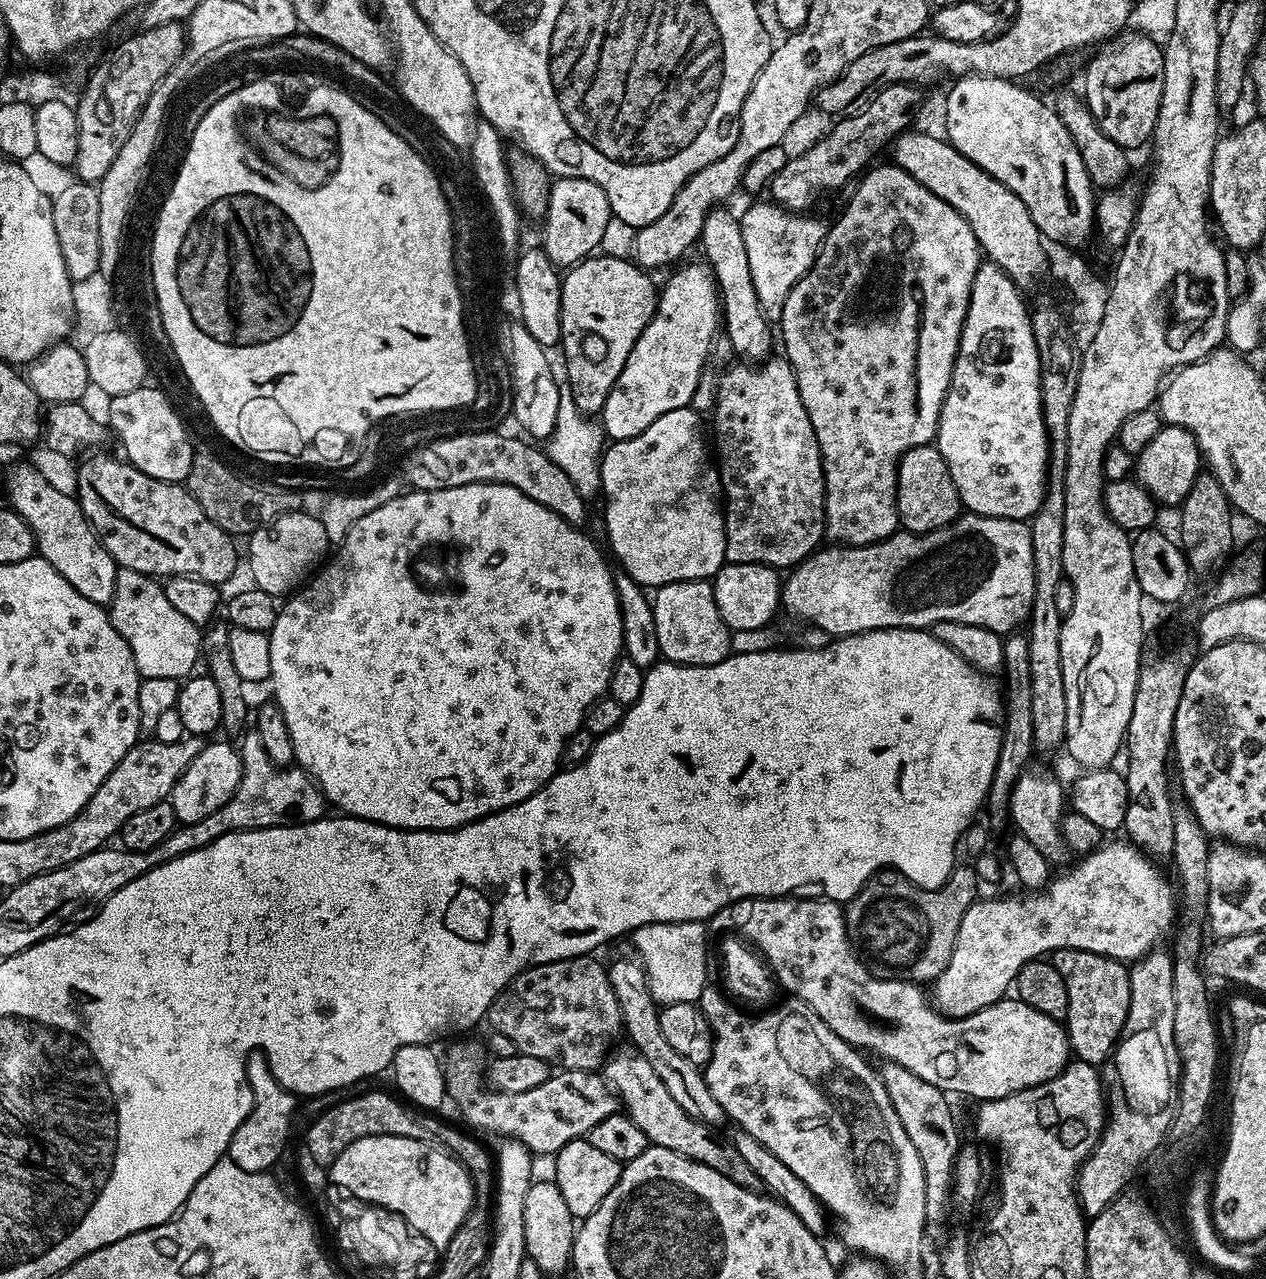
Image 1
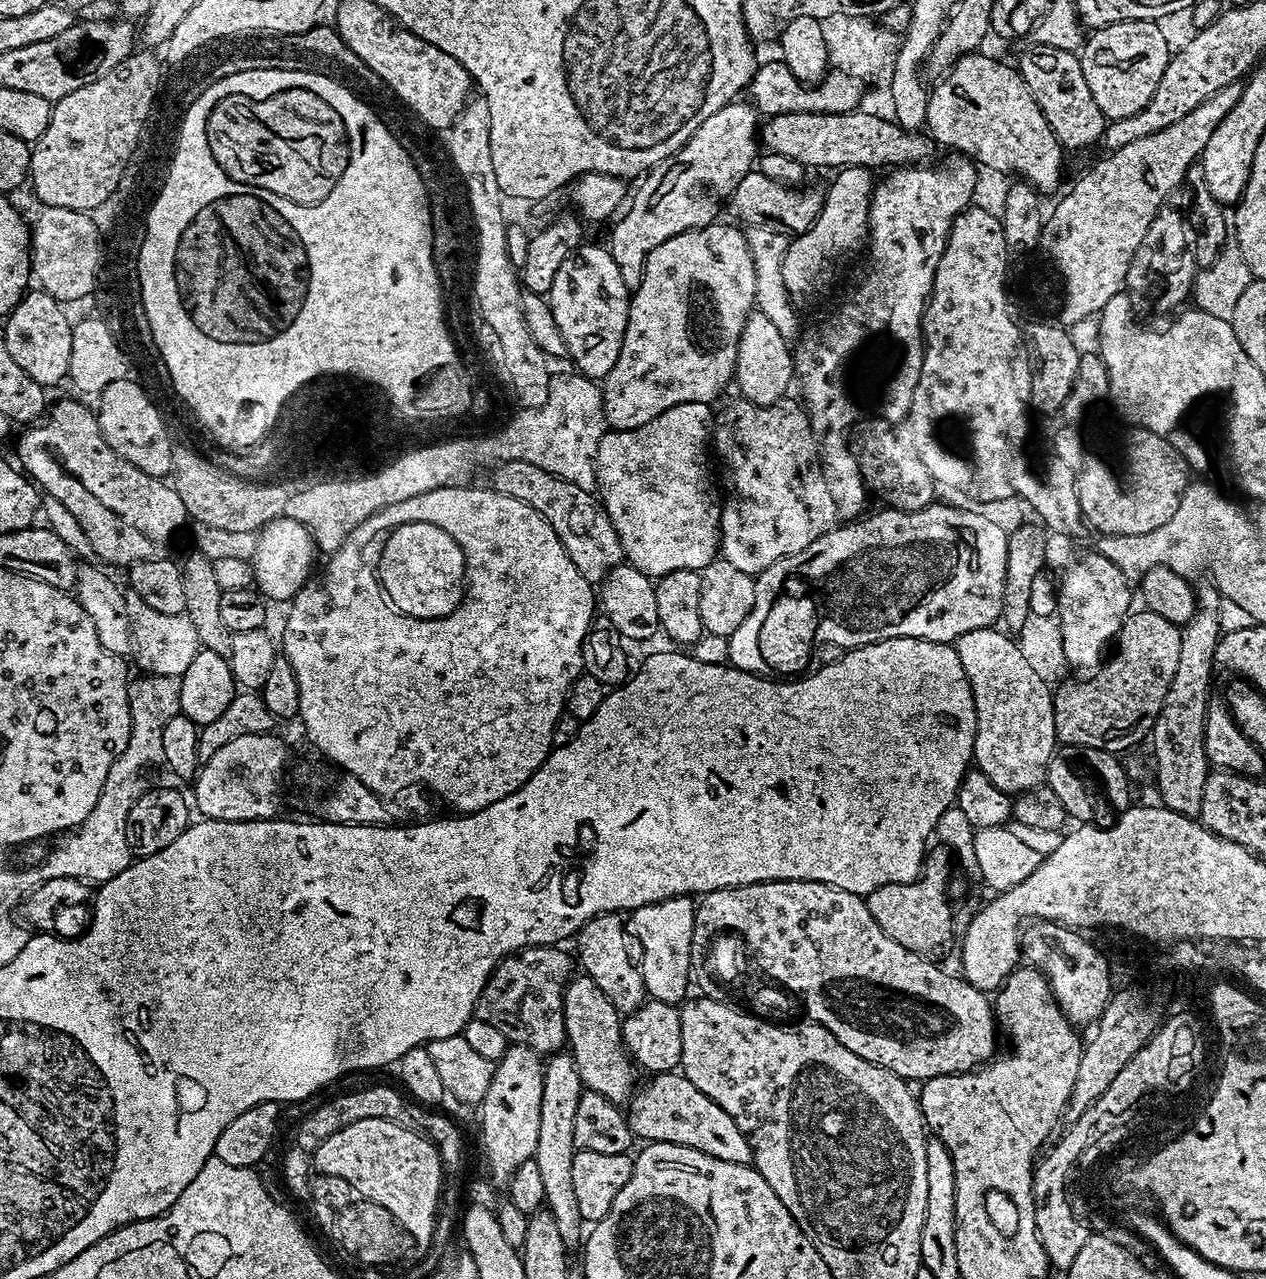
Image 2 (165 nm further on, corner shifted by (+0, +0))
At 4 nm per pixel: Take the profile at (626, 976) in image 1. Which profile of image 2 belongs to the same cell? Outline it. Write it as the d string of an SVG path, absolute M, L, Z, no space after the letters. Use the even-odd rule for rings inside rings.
M607 912L595 916L593 920L581 926L574 937L574 943L576 943L575 955L578 957L579 967L580 964L584 967L581 968L583 975L598 982L598 990L602 990L606 998L610 998L614 1010L627 1014L644 1005L646 993L640 969L640 943L629 921L621 913Z

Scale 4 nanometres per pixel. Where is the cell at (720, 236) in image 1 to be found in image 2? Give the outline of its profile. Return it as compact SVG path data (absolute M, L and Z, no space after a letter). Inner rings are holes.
M753 310L742 326L742 338L738 338L736 355L735 387L740 387L739 395L758 406L777 404L789 395L788 387L794 384L794 352L790 342L782 338L781 332L770 323L770 318L758 310Z

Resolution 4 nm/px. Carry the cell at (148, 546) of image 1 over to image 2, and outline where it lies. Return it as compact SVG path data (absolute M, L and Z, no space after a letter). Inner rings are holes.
M60 400L57 404L55 401L43 422L21 432L24 433L20 436L19 467L41 489L58 498L74 514L97 557L105 565L131 566L143 560L161 559L167 553L164 551L179 538L180 527L189 523L186 506L182 506L182 498L178 498L171 483L138 470L138 466L126 462L126 458L117 454L106 442L96 420L96 412L86 405L79 404L76 400Z

